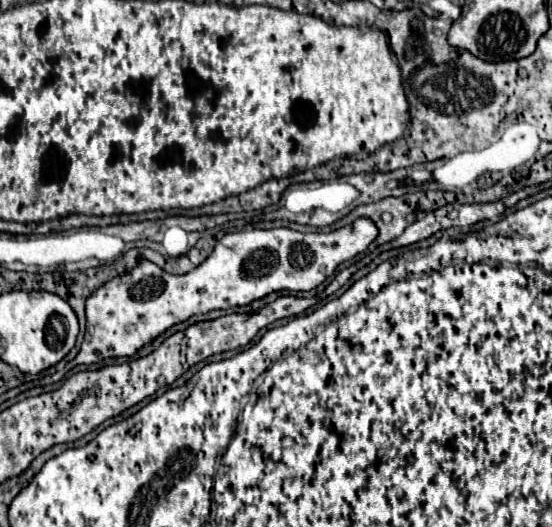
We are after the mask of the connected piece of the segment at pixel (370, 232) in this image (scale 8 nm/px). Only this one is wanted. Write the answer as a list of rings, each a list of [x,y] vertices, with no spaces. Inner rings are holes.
[[[356,219],[352,225],[336,229],[332,233],[298,233],[292,229],[254,229],[242,233],[226,233],[210,253],[210,257],[186,275],[172,275],[154,265],[152,261],[140,261],[132,271],[126,271],[100,289],[96,289],[86,299],[86,335],[80,347],[80,353],[70,361],[62,371],[46,375],[39,379],[39,386],[57,383],[65,374],[77,365],[90,365],[110,359],[110,357],[132,357],[142,347],[150,345],[158,335],[168,331],[172,325],[186,321],[192,315],[202,315],[214,309],[230,309],[238,305],[250,305],[256,299],[262,299],[278,291],[310,291],[330,277],[340,263],[356,257],[366,251],[366,247],[376,239],[378,229],[368,219]]]

